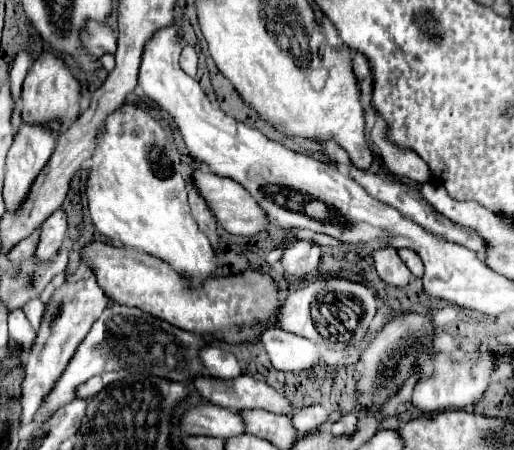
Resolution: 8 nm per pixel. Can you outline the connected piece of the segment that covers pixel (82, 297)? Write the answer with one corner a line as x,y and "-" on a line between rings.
90,277
86,281
78,281
74,285
64,283
60,289
54,291
46,313
42,327
36,335
36,341
30,351
30,359
26,363
26,379
24,379
24,401
22,401
22,421
32,421
34,413
38,411
44,393
54,385
56,377
66,369
68,361
72,359
72,353
76,351
76,345
86,337
88,329
100,317
102,309
108,307
108,297
102,293
102,289
96,285
96,279

